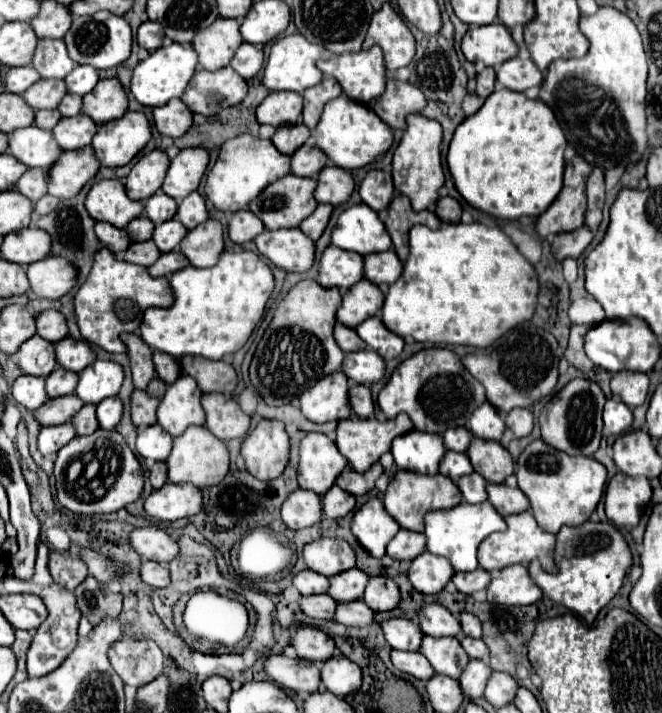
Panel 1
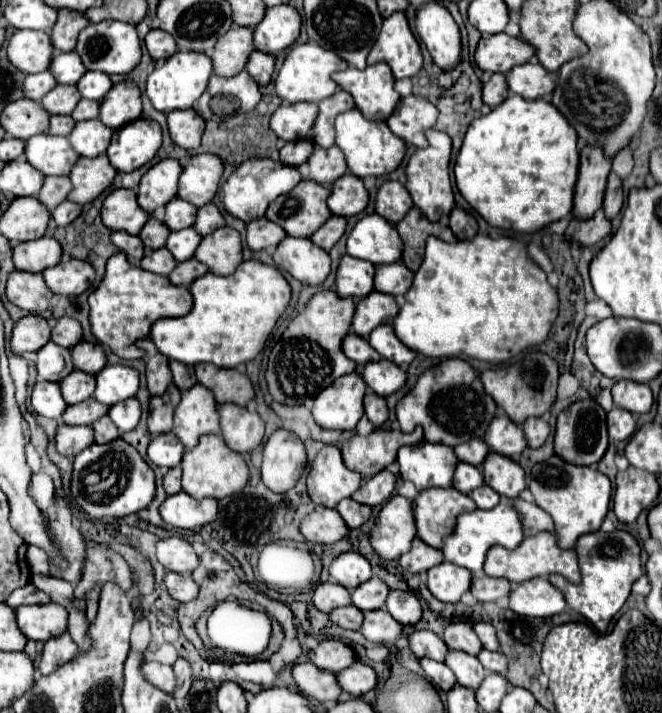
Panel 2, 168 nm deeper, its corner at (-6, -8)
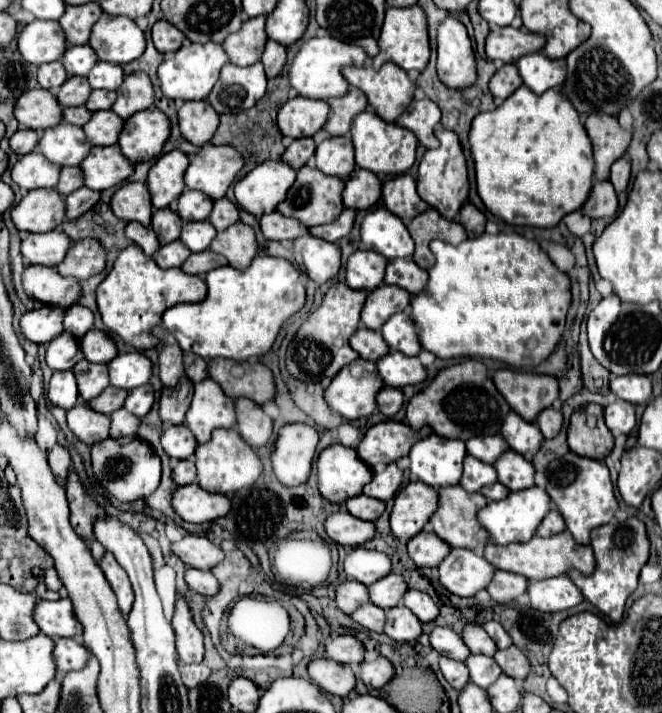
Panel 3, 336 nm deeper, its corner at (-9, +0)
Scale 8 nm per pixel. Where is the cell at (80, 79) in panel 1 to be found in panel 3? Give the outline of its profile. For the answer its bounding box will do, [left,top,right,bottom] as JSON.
[87,63,123,89]

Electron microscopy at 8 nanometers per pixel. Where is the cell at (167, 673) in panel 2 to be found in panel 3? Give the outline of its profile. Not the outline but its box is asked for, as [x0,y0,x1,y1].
[179,661,211,687]

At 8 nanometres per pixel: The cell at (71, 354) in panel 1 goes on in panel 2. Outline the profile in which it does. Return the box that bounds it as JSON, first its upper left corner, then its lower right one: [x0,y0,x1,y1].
[72,341,106,375]

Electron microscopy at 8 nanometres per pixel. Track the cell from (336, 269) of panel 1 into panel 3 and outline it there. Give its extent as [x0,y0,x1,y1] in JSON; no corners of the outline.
[345,249,387,291]

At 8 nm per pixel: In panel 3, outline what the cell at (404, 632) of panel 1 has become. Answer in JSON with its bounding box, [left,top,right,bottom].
[429,627,471,661]

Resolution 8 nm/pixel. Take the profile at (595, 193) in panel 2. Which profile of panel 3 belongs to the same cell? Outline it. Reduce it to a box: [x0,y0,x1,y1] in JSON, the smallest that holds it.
[585,115,629,179]

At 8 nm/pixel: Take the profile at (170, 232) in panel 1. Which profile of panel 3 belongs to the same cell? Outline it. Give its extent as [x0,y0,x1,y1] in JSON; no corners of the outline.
[179,221,217,251]

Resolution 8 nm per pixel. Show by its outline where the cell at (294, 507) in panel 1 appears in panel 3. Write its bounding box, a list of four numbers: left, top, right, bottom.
[323,509,375,545]

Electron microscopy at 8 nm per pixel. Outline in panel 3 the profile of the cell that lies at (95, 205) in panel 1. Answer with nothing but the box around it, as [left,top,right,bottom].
[111,183,153,225]

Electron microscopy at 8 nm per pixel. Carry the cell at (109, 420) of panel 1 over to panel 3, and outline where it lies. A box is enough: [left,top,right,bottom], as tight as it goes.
[123,383,153,419]

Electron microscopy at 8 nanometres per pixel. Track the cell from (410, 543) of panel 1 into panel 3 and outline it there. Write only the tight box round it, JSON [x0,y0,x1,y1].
[407,531,451,567]

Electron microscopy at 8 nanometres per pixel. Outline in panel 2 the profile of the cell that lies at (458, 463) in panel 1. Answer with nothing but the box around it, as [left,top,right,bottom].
[452,463,484,493]

